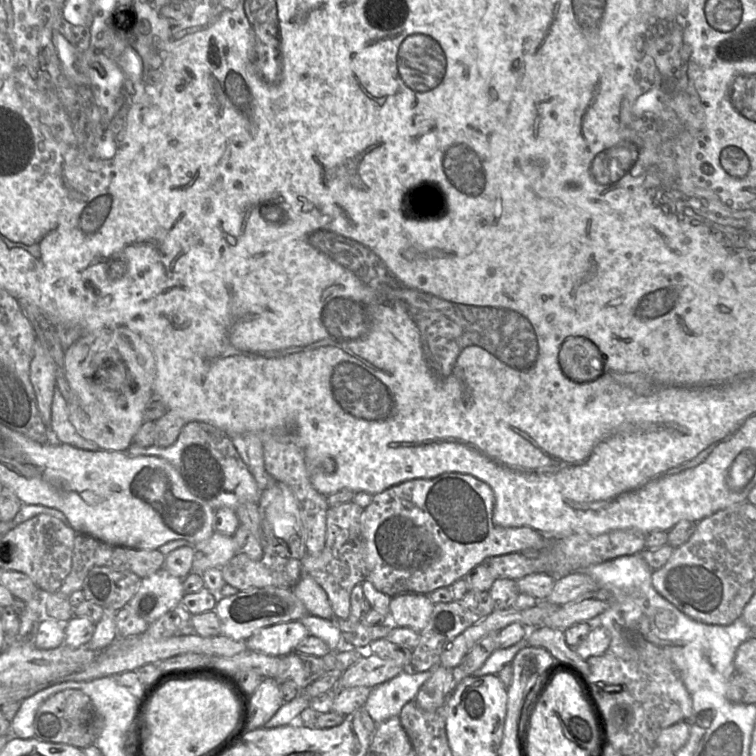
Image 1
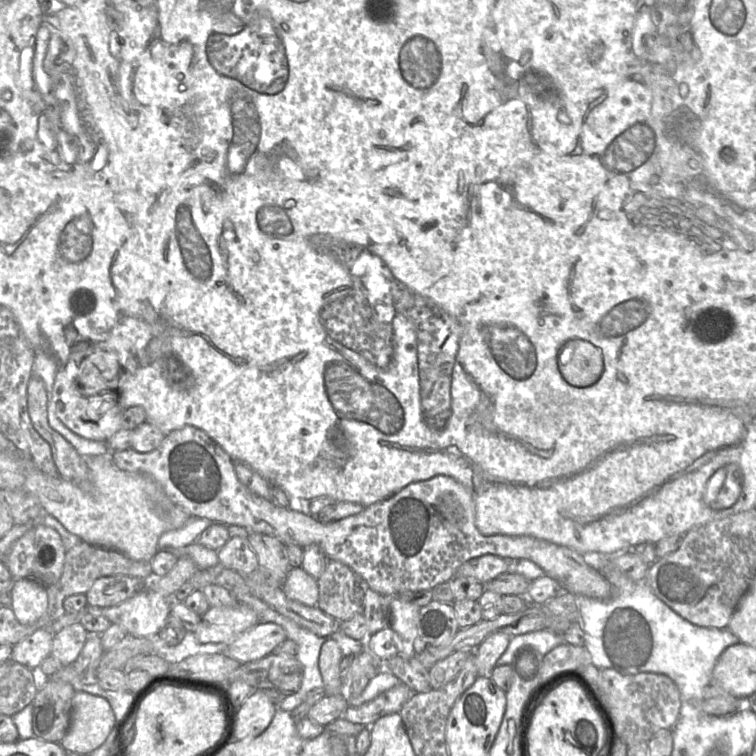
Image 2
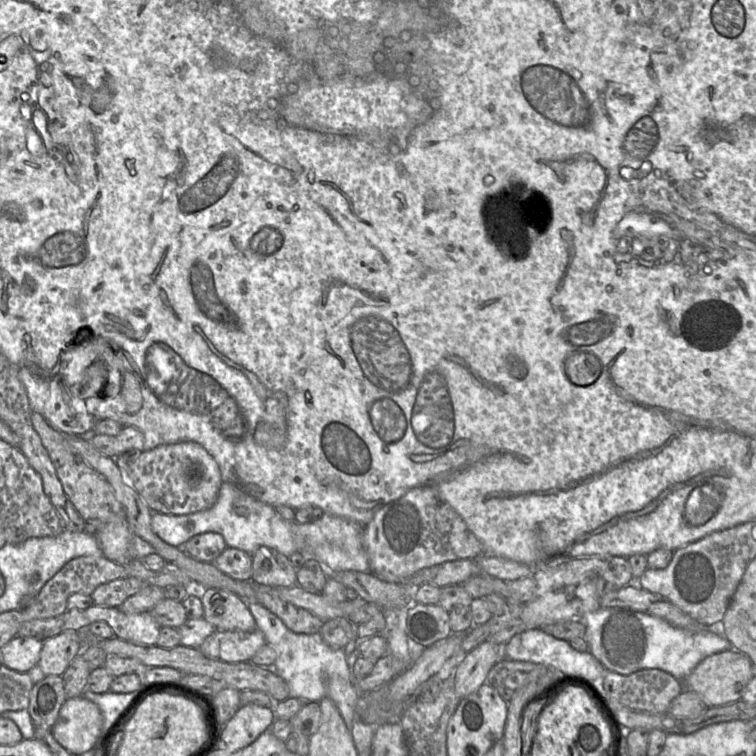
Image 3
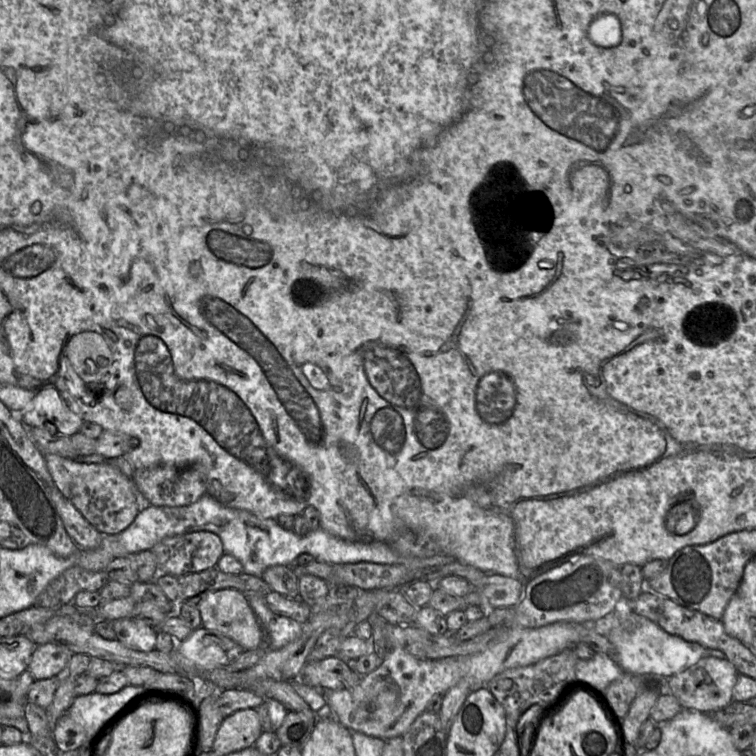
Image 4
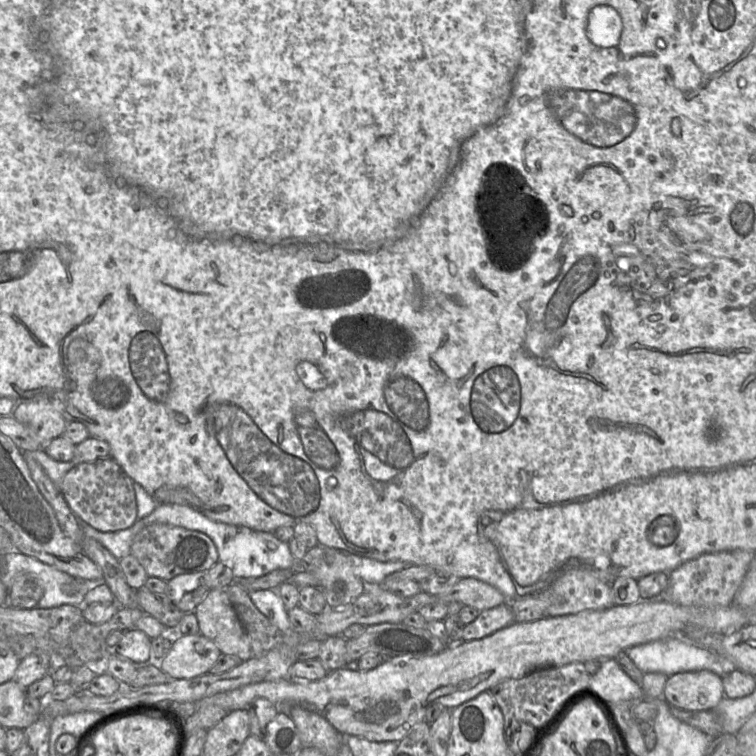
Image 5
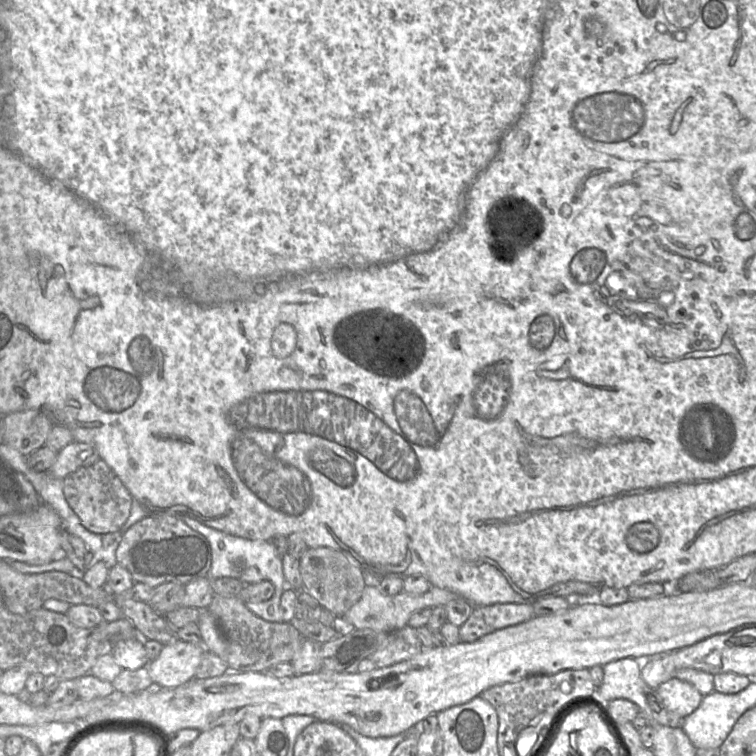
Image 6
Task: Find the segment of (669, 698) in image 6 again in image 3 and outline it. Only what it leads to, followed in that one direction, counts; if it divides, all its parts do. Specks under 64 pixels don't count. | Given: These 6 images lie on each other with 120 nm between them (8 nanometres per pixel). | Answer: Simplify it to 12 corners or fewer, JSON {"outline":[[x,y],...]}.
{"outline":[[747,655],[705,658],[681,681],[709,708],[741,700],[754,677]]}

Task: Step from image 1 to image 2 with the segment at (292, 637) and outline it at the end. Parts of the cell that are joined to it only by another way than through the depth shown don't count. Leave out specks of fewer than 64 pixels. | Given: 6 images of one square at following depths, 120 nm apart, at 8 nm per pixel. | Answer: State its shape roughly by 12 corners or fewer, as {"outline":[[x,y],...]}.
{"outline":[[258,622],[226,645],[241,664],[260,660],[287,639]]}

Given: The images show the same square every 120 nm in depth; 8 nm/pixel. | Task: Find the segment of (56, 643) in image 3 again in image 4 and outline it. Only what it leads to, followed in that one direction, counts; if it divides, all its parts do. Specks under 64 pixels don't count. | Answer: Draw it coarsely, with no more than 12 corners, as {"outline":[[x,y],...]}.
{"outline":[[36,646],[27,670],[35,680],[62,676],[73,653]]}

